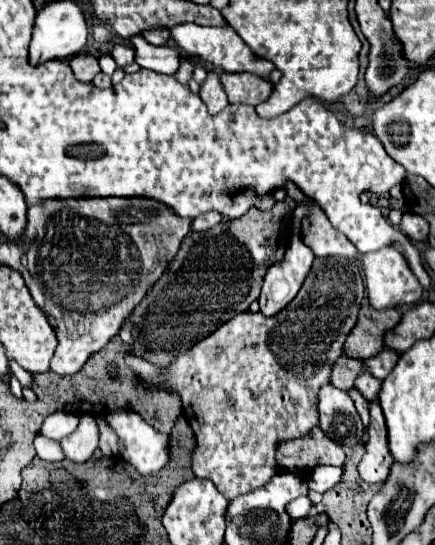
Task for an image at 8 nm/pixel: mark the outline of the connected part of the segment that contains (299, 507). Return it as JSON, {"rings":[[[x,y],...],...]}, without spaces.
{"rings":[[[303,496],[303,498],[297,498],[297,500],[293,500],[291,504],[287,504],[287,510],[291,512],[289,516],[293,518],[293,520],[299,520],[299,518],[305,518],[305,516],[309,516],[309,510],[311,510],[311,500],[307,498],[307,496]]]}

